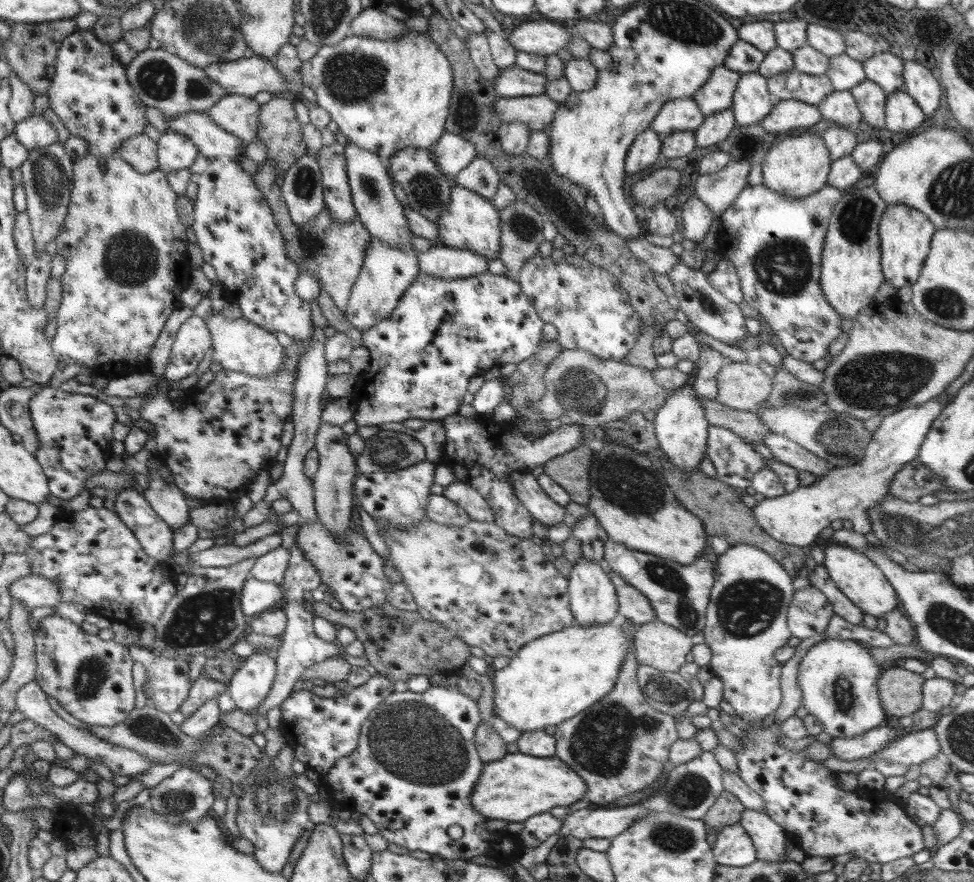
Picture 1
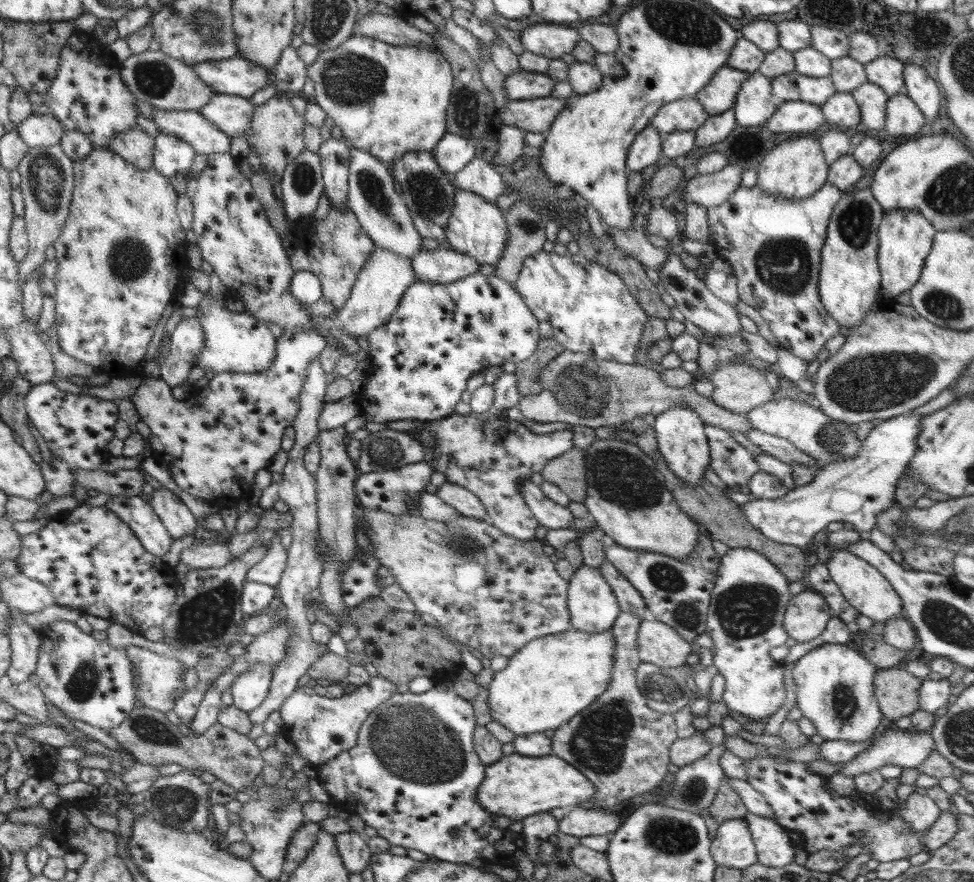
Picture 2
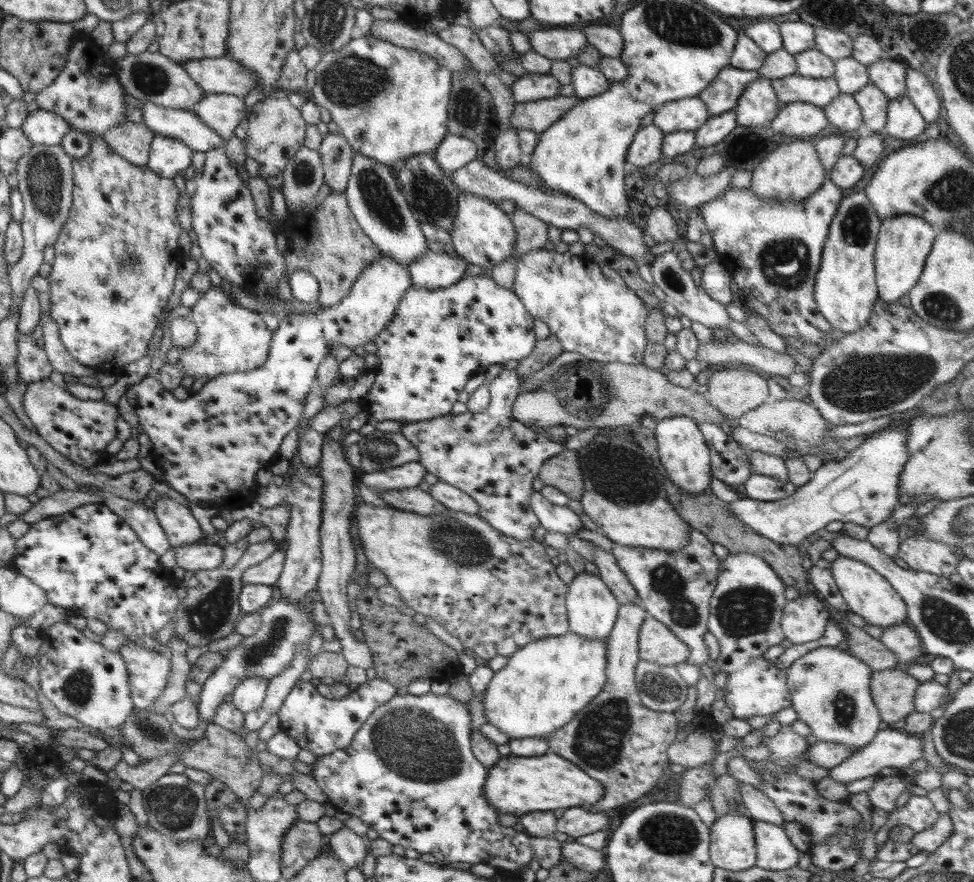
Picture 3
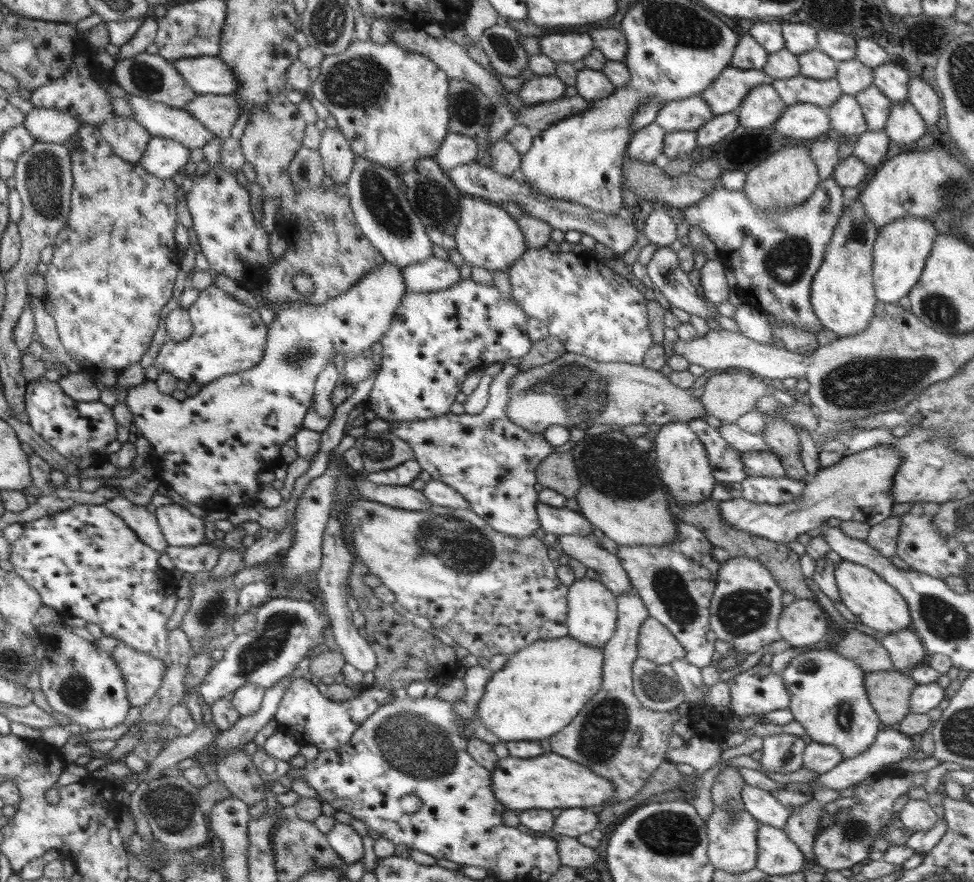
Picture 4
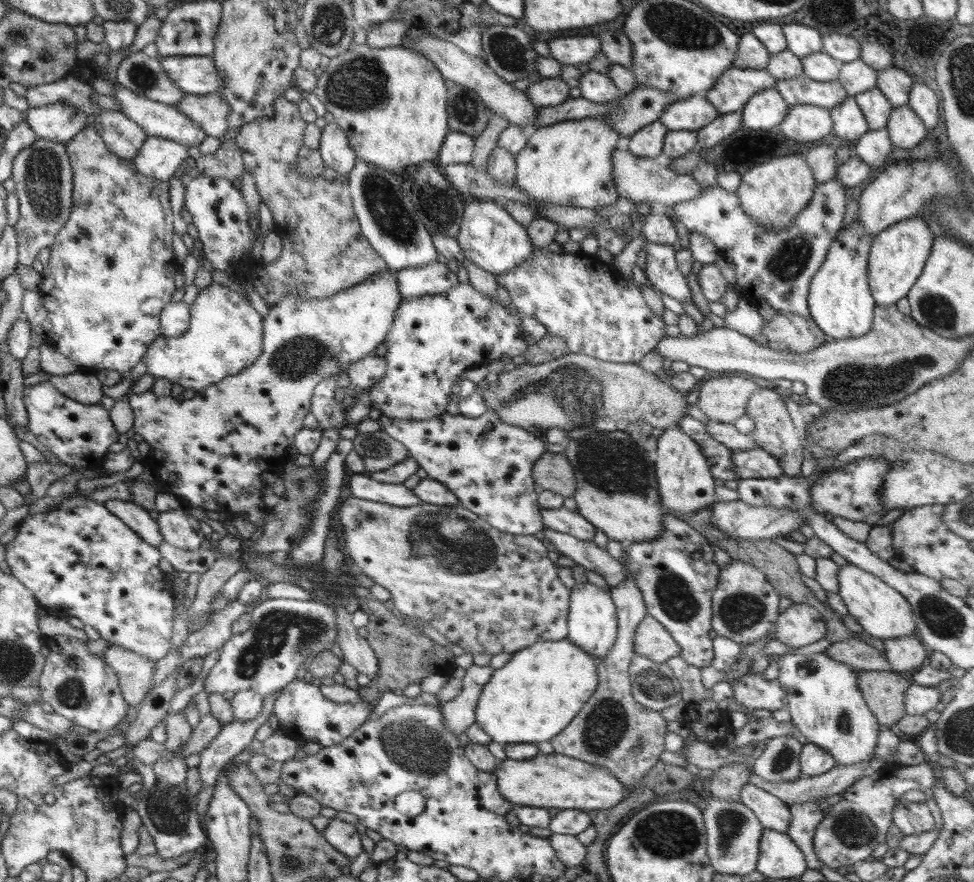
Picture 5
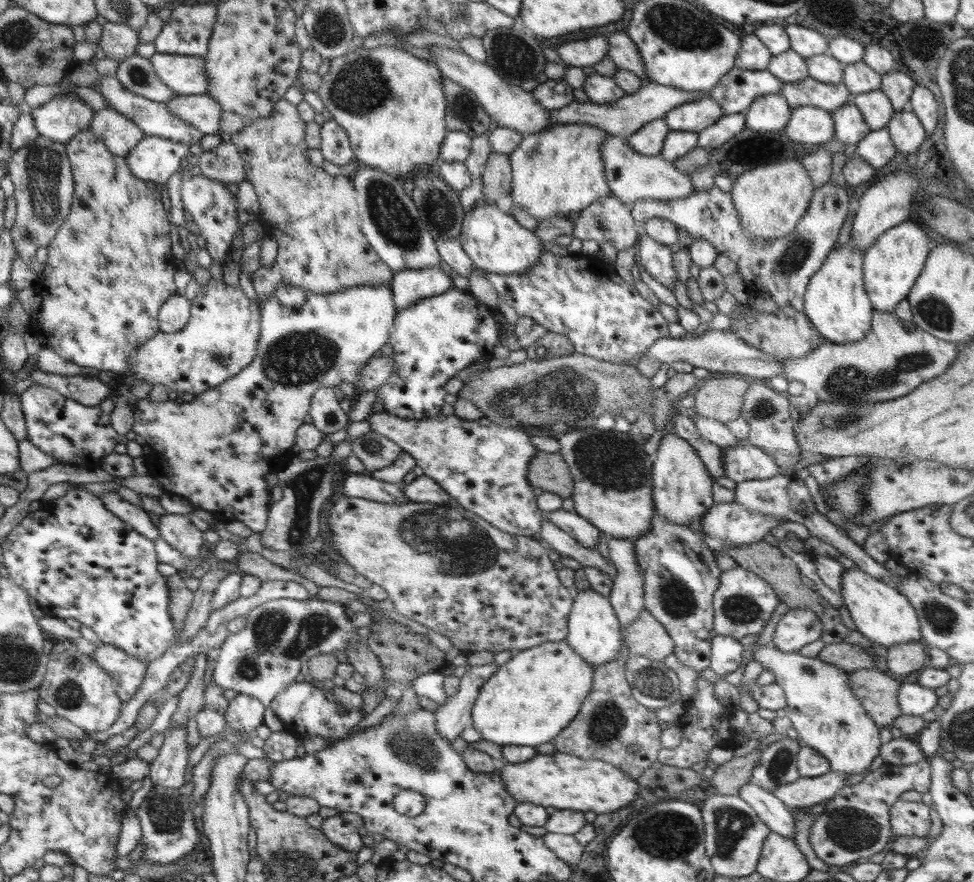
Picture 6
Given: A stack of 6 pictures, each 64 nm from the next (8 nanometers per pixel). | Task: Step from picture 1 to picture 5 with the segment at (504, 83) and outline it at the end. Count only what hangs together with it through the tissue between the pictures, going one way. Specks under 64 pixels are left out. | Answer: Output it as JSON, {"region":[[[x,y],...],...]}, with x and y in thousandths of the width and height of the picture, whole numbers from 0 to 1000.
{"region":[[[574,87],[560,88],[554,93],[548,93],[539,103],[544,117],[554,122],[563,120],[575,120],[585,113],[585,99]]]}

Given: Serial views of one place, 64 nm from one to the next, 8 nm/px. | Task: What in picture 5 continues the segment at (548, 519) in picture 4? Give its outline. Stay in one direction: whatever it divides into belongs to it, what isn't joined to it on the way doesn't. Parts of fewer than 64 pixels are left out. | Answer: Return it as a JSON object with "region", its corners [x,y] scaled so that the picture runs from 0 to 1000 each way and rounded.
{"region":[[[577,574],[571,578],[555,576],[556,593],[561,600],[585,605],[593,612],[608,615],[612,605],[612,599],[592,580],[586,580]]]}

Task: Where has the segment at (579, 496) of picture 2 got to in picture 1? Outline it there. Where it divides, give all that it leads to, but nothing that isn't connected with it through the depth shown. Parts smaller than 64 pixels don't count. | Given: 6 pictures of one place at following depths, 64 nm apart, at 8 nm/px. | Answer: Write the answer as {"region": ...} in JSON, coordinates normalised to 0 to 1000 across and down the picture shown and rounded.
{"region":[[[598,503],[559,526],[559,536],[585,561],[587,569],[605,570],[608,510]]]}

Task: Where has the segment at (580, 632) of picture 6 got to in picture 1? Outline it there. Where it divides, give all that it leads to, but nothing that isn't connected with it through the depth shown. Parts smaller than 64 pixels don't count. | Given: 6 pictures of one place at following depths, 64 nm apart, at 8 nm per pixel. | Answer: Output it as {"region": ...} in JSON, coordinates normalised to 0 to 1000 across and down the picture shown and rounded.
{"region":[[[595,633],[588,641],[584,658],[584,686],[591,709],[610,710],[632,705],[636,702],[636,683],[630,662],[624,655],[623,644],[619,639],[610,639],[602,633]]]}

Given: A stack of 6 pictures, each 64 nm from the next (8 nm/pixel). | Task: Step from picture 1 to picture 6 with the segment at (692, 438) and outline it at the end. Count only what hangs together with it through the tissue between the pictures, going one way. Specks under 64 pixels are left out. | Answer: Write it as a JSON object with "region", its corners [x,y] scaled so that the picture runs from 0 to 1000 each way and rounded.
{"region":[[[689,489],[678,500],[669,522],[669,567],[672,583],[680,583],[684,592],[708,599],[708,594],[715,587],[719,588],[725,584],[725,580],[734,570],[731,567],[733,543],[728,539],[723,525],[706,500]]]}

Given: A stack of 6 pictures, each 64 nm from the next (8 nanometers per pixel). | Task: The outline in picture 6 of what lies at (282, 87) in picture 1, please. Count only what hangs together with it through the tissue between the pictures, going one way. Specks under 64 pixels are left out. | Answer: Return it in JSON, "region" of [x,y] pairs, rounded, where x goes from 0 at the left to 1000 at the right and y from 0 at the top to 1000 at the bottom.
{"region":[[[160,59],[154,70],[166,95],[180,108],[211,108],[214,88],[207,65]]]}

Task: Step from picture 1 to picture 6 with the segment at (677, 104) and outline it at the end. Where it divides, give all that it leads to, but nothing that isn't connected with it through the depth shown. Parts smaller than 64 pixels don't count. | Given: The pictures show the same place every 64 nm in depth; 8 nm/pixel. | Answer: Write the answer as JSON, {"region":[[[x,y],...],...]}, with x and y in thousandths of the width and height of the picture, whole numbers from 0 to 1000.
{"region":[[[727,108],[715,113],[715,116],[704,116],[684,129],[682,136],[690,147],[708,149],[718,151],[720,147],[727,145],[741,134],[743,126]]]}

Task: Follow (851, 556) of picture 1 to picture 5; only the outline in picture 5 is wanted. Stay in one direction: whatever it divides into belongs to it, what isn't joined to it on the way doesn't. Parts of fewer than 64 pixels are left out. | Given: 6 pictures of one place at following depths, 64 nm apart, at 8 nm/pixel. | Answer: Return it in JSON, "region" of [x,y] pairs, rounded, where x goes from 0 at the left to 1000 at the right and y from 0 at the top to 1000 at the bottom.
{"region":[[[875,638],[862,642],[860,649],[861,673],[869,685],[872,696],[887,712],[887,717],[906,728],[932,720],[941,721],[941,710],[934,684],[918,667],[889,646],[876,642]]]}

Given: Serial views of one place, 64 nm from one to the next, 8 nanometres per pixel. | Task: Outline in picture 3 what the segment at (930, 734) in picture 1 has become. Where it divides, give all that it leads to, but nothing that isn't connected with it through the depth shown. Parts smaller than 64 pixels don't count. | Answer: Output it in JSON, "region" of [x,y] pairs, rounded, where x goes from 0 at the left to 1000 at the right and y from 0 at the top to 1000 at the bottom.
{"region":[[[903,827],[889,846],[877,851],[867,864],[853,871],[850,881],[869,890],[890,880],[903,879],[906,871],[910,868],[925,873],[934,870],[938,862],[948,858],[948,838],[949,833],[936,832],[925,827]]]}

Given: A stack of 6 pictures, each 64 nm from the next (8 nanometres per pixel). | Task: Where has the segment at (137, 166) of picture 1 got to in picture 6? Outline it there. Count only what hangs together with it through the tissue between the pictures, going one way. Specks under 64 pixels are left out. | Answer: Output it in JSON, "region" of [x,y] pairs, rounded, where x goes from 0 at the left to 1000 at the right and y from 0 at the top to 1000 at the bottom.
{"region":[[[113,121],[98,127],[91,145],[115,175],[127,179],[149,154],[138,138]]]}

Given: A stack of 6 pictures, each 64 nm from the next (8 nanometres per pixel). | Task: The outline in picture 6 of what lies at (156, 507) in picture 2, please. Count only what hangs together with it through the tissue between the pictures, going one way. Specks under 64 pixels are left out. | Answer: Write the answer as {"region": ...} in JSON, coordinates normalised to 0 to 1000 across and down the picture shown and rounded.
{"region":[[[168,583],[161,599],[164,609],[193,635],[201,635],[213,618],[208,603],[197,594],[192,584]]]}

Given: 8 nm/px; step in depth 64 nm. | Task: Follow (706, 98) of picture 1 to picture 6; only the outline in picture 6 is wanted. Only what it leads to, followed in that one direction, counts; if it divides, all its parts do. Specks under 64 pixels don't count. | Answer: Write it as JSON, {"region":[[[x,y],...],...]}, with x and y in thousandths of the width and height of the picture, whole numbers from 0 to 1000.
{"region":[[[754,77],[728,103],[728,109],[743,126],[743,130],[766,128],[772,116],[785,107],[802,105],[803,92],[789,79]]]}

